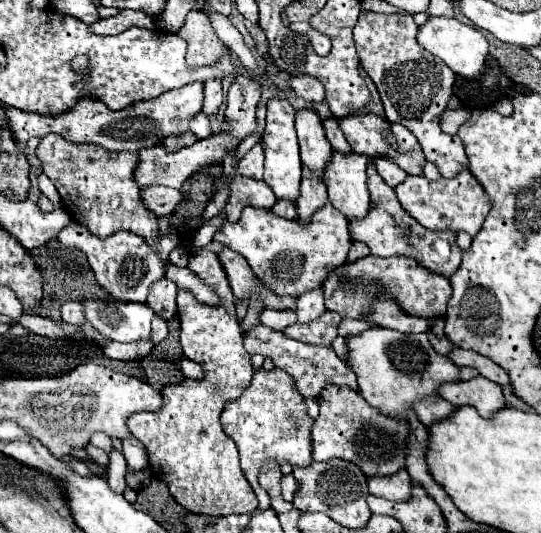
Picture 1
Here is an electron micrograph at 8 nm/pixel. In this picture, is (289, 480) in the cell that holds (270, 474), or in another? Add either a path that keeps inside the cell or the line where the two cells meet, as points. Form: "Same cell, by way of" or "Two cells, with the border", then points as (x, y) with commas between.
Two cells, with the border (283, 476), (280, 480), (283, 499), (286, 502), (293, 503)

